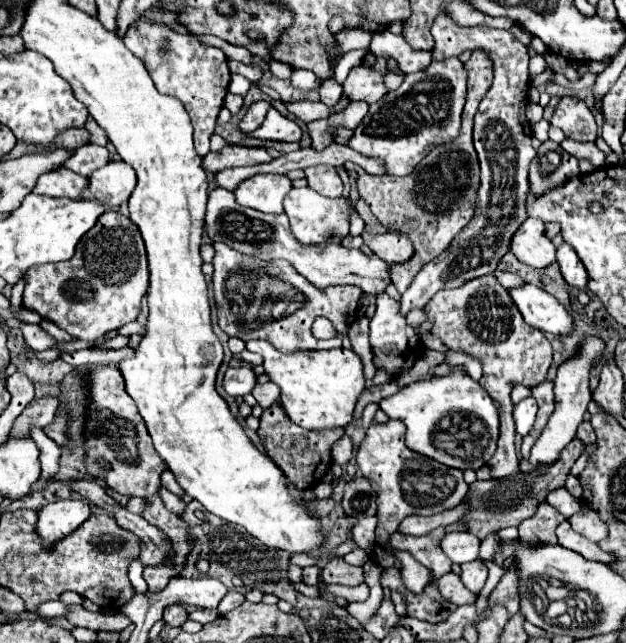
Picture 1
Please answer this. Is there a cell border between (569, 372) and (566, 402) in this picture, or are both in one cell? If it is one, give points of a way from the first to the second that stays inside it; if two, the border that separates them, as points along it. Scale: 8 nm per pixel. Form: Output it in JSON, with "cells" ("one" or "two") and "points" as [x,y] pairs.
{"cells":"one","points":[[569,387]]}

